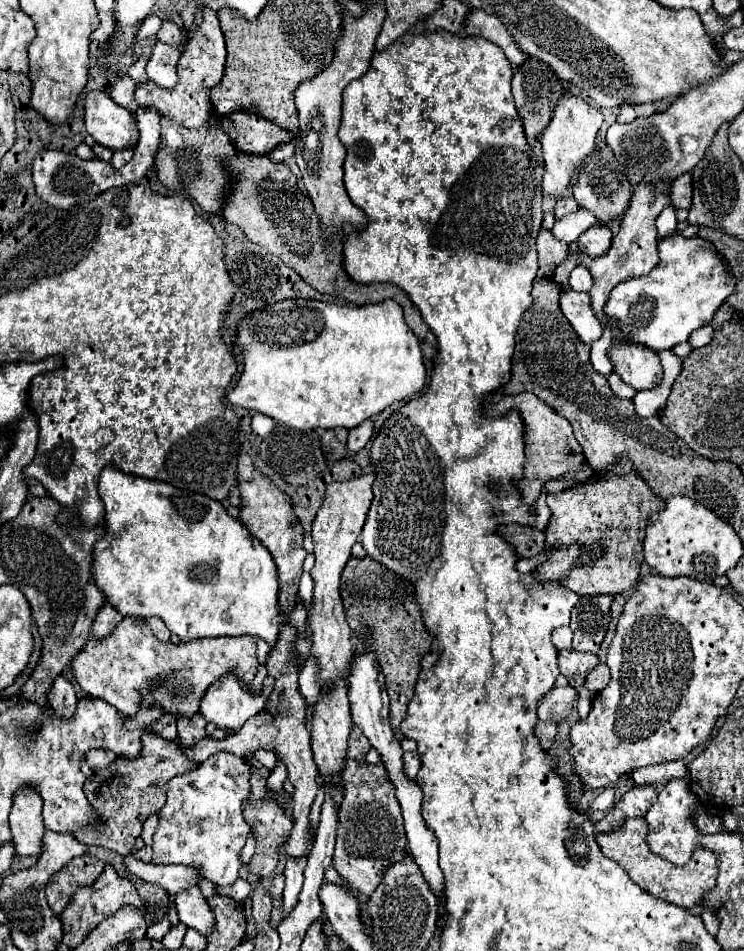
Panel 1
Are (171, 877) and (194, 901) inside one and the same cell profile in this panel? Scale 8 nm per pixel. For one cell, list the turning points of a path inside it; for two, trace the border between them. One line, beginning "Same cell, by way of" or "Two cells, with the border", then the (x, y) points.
Two cells, with the border (181, 922), (180, 917), (178, 917), (178, 911), (176, 911), (176, 905), (174, 905), (174, 897), (180, 891), (197, 886)

